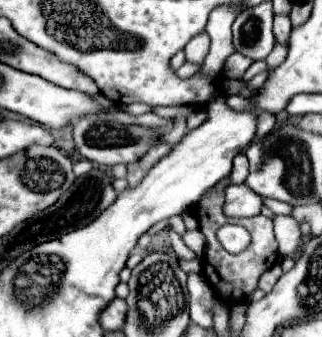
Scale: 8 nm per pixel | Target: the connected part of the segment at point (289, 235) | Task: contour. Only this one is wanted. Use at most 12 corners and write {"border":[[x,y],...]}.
{"border":[[292,216],[274,218],[280,256],[302,244],[300,224]]}

